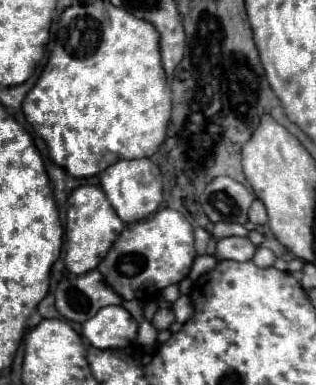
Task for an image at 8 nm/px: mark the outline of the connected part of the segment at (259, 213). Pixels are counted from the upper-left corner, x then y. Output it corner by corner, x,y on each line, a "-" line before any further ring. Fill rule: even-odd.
253,201
251,209
249,209
249,221
255,223
255,225
265,225
267,223
267,211
265,211
261,201

